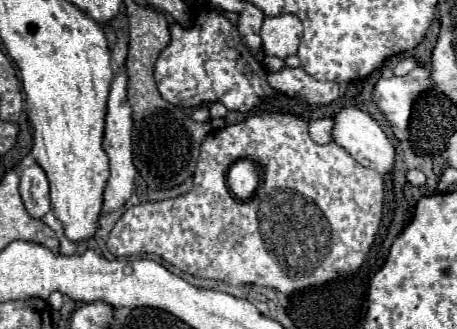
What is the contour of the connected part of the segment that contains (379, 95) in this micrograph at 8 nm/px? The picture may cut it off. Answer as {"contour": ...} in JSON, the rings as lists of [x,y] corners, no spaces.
{"contour":[[[416,67],[404,77],[390,77],[390,79],[378,79],[374,87],[376,105],[386,115],[386,119],[398,127],[406,129],[412,103],[418,99],[418,95],[426,89],[434,87],[430,73],[424,67]]]}

